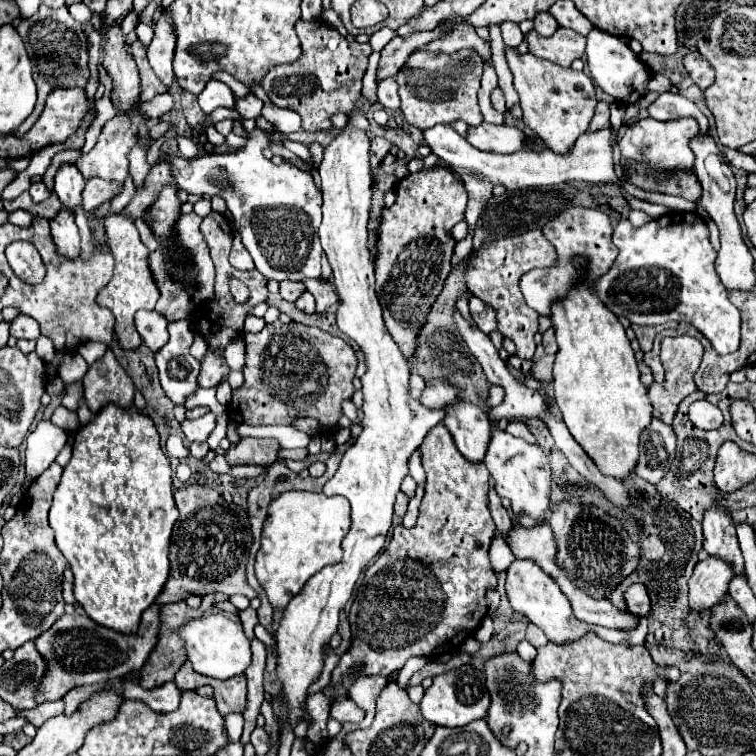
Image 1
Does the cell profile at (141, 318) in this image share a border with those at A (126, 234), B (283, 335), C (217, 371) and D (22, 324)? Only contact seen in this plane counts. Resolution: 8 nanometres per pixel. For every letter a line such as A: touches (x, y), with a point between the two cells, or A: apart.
A: touches (135, 324)
B: apart
C: apart
D: apart

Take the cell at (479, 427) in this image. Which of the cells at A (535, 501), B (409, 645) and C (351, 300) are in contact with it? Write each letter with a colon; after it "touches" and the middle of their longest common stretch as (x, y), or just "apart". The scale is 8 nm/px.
A: touches (486, 445)
B: touches (456, 445)
C: touches (443, 415)

